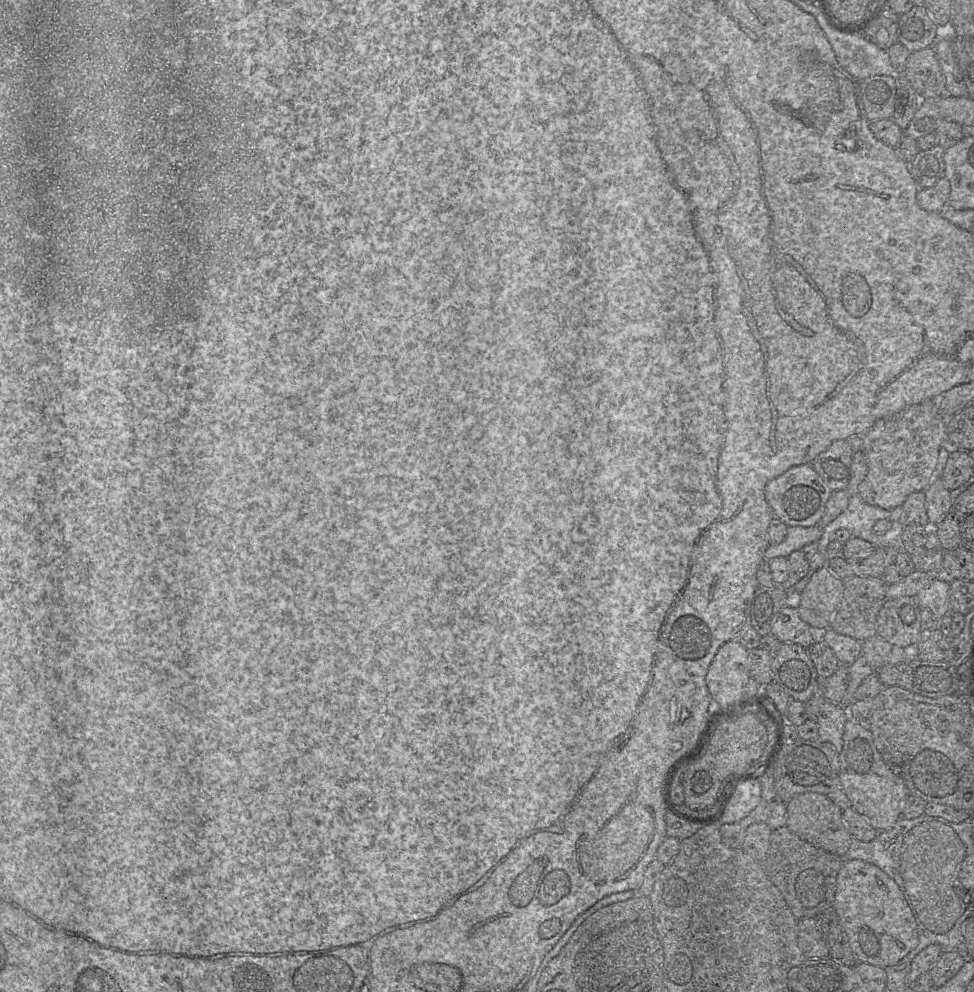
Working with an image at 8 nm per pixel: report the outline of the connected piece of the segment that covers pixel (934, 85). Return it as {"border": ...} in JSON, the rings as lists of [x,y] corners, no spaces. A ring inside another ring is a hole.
{"border":[[[934,47],[910,52],[904,75],[921,100],[936,100],[945,94],[945,78]]]}

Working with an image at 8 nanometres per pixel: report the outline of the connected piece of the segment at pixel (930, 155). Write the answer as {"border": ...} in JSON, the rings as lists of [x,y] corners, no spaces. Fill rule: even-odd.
{"border":[[[936,145],[919,151],[909,163],[910,174],[920,189],[935,187],[938,180],[944,177],[944,151],[944,148]]]}

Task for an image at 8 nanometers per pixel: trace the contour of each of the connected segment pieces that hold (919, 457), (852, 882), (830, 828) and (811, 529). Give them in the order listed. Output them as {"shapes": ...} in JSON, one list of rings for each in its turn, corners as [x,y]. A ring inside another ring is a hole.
{"shapes":[[[[927,399],[875,421],[863,434],[862,450],[868,471],[857,495],[869,505],[893,510],[901,507],[910,494],[925,491],[932,481],[941,444],[948,438],[947,419],[940,411],[938,399]]],[[[843,859],[836,878],[832,907],[852,952],[861,963],[883,968],[893,966],[918,945],[917,923],[901,889],[874,864]]],[[[815,792],[799,794],[786,804],[786,813],[786,827],[793,833],[831,854],[844,857],[849,849],[851,835],[843,820],[842,810],[826,795]]],[[[788,526],[785,539],[777,545],[770,545],[764,553],[764,560],[771,560],[776,557],[787,558],[792,552],[801,550],[804,546],[818,542],[821,537],[820,526]]]]}

